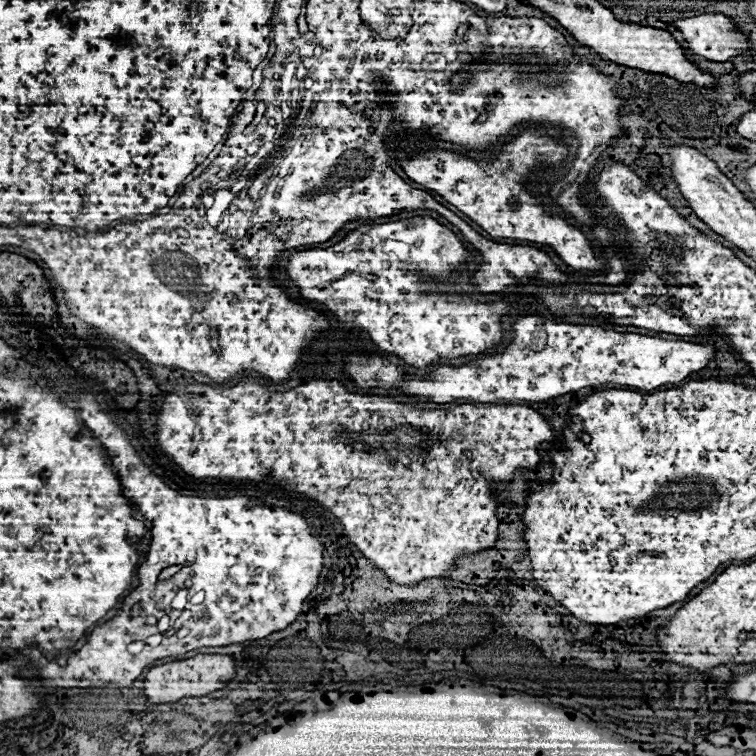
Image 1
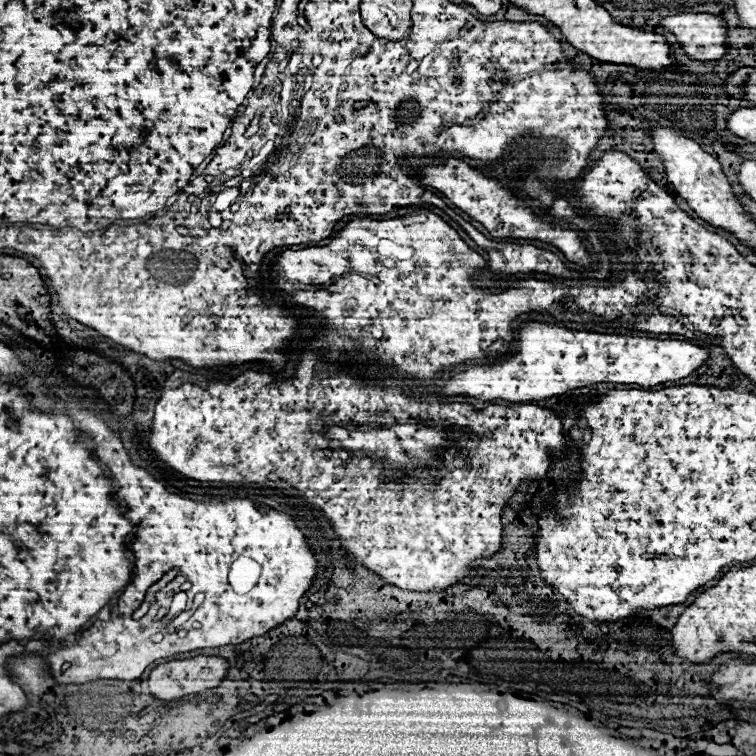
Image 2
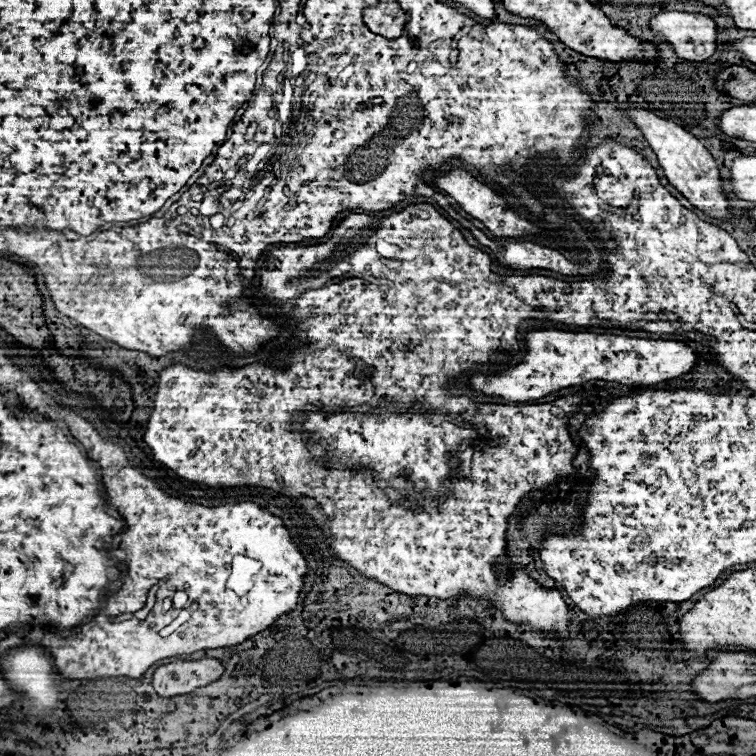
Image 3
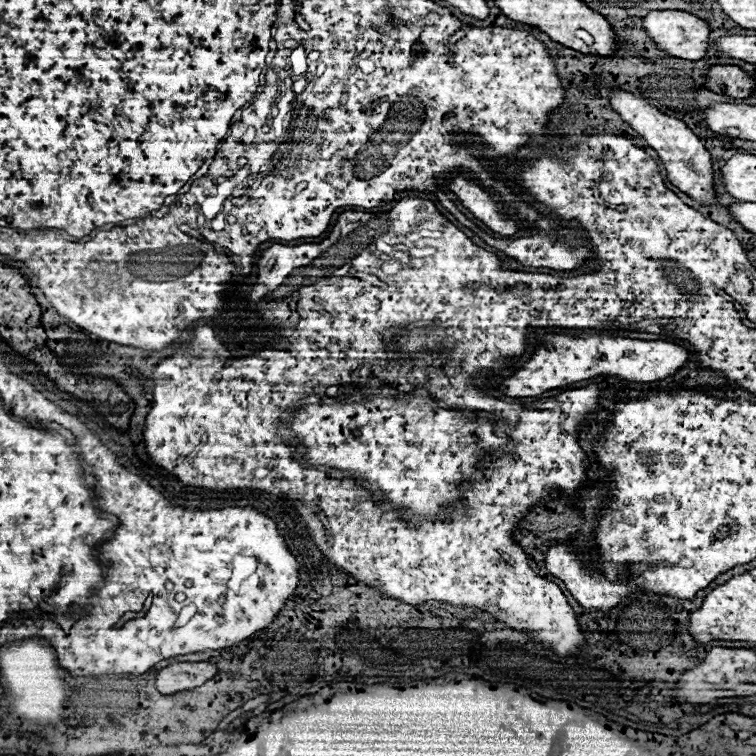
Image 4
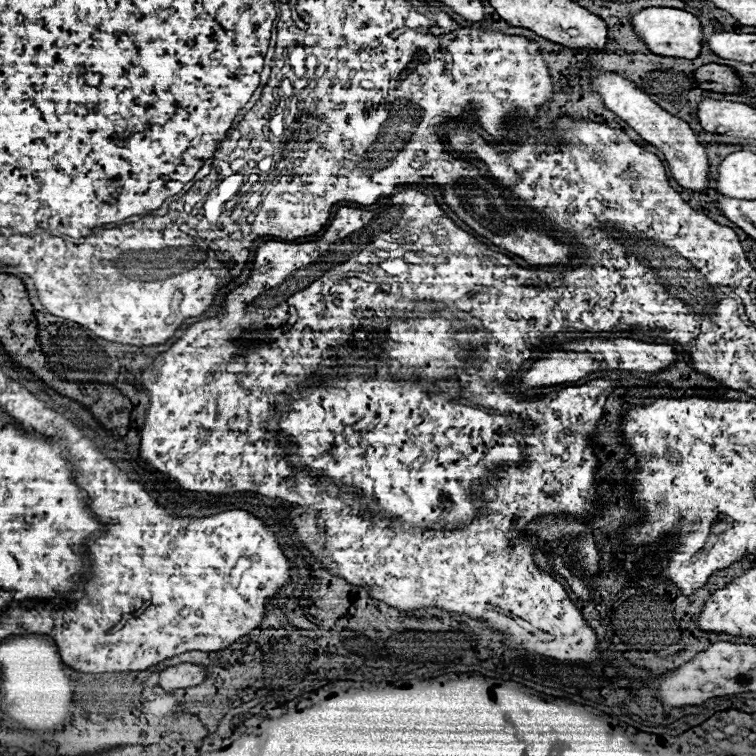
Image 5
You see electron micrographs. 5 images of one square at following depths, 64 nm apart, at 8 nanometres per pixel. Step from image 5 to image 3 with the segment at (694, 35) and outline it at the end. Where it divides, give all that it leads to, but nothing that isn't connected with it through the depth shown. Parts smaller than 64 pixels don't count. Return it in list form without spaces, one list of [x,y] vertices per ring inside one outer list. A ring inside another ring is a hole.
[[[664,12],[654,16],[650,26],[666,38],[680,58],[690,62],[708,60],[718,48],[718,26],[706,14]]]

